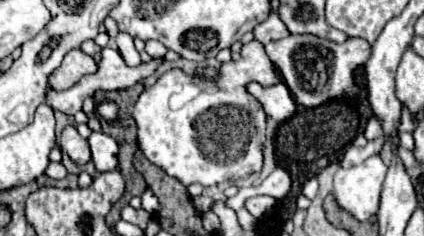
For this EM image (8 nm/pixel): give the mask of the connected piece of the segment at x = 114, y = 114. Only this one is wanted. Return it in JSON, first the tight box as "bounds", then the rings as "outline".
{"bounds":[96,100,120,124],"outline":[[[102,100],[98,106],[96,106],[96,112],[98,116],[102,116],[108,124],[114,124],[114,122],[120,122],[120,108],[114,100]]]}

